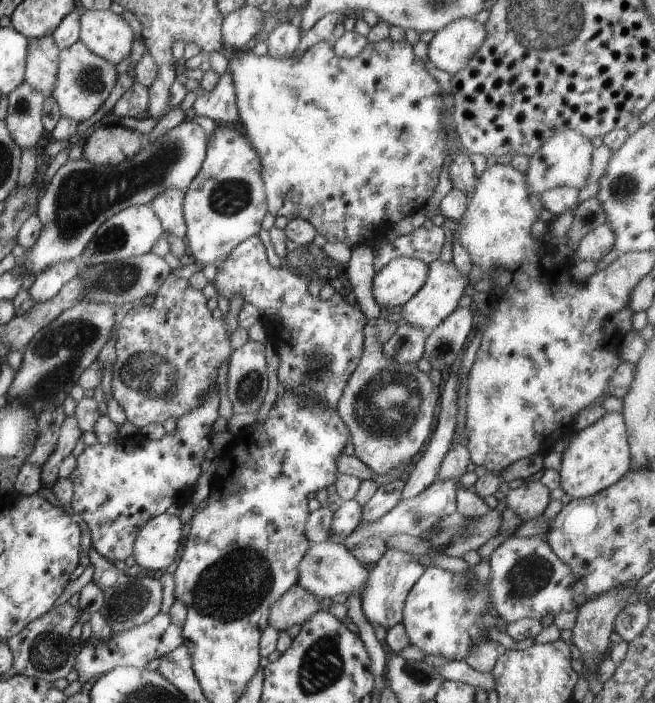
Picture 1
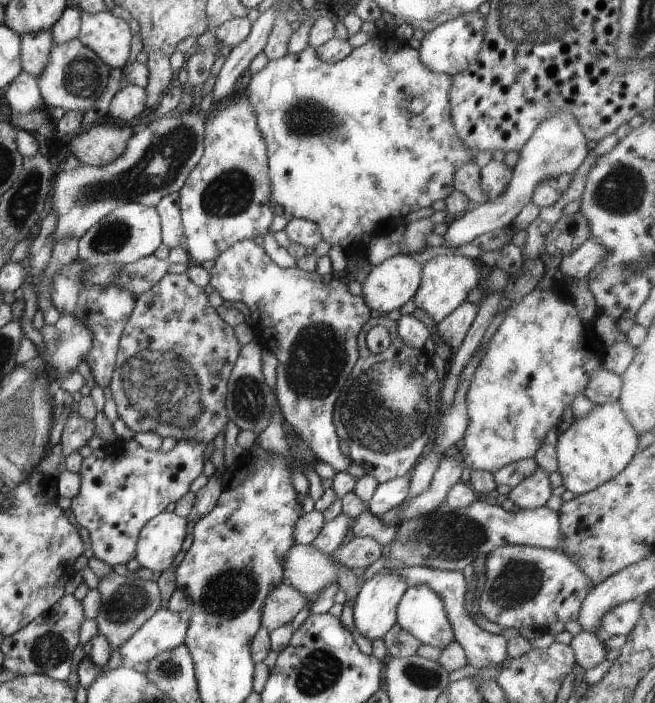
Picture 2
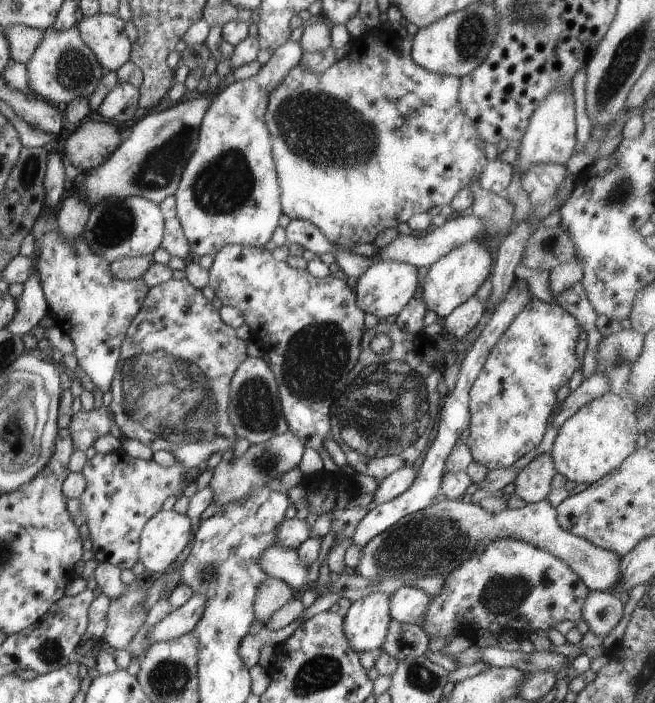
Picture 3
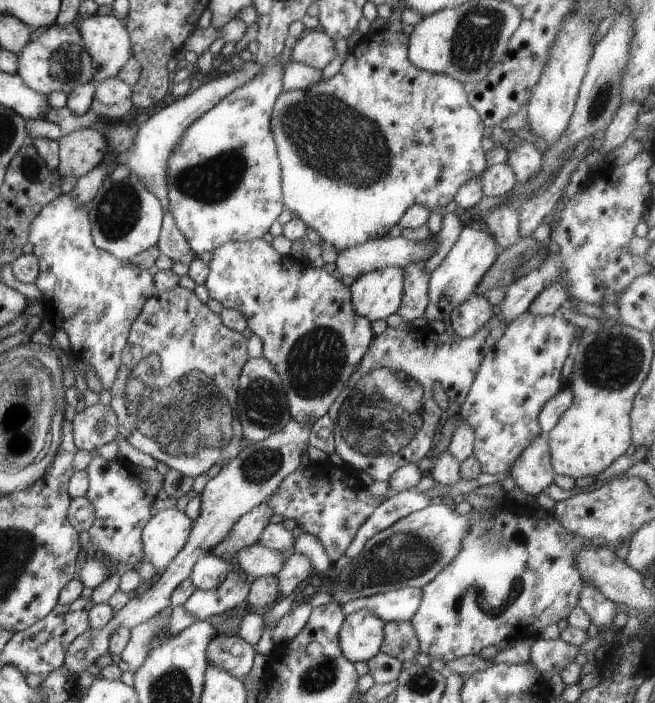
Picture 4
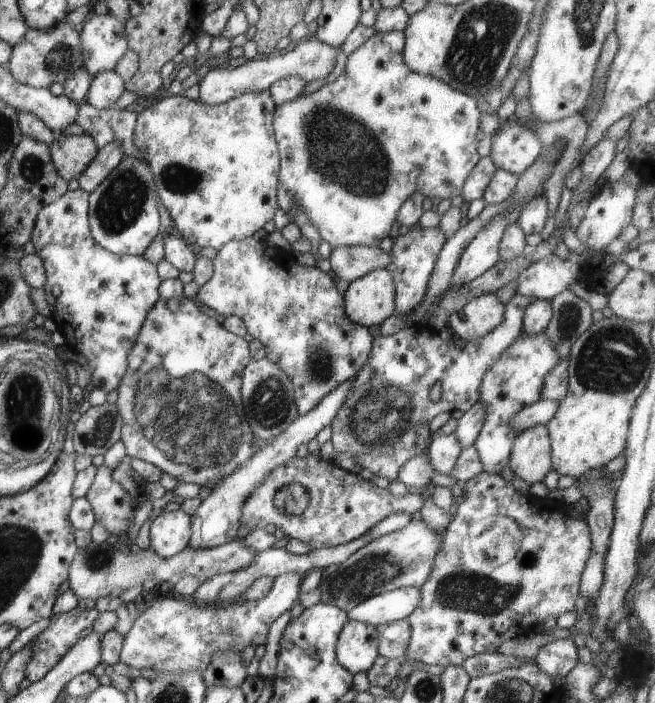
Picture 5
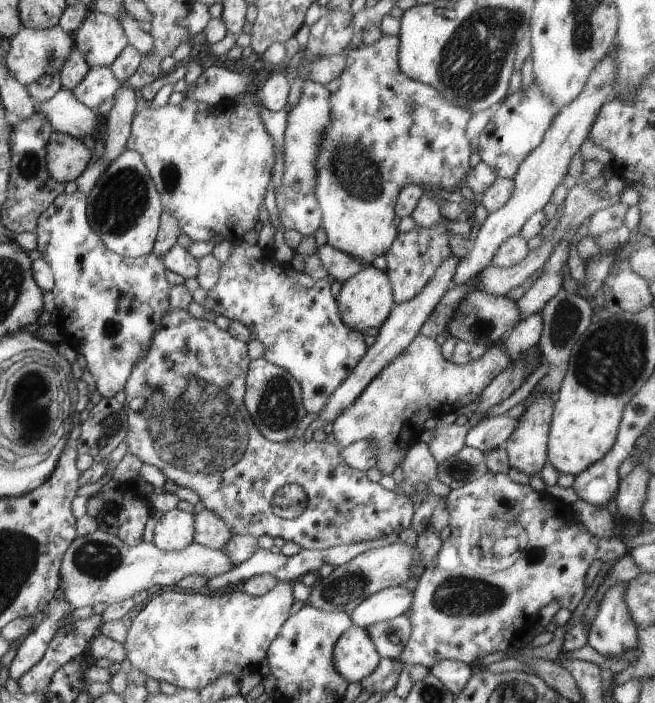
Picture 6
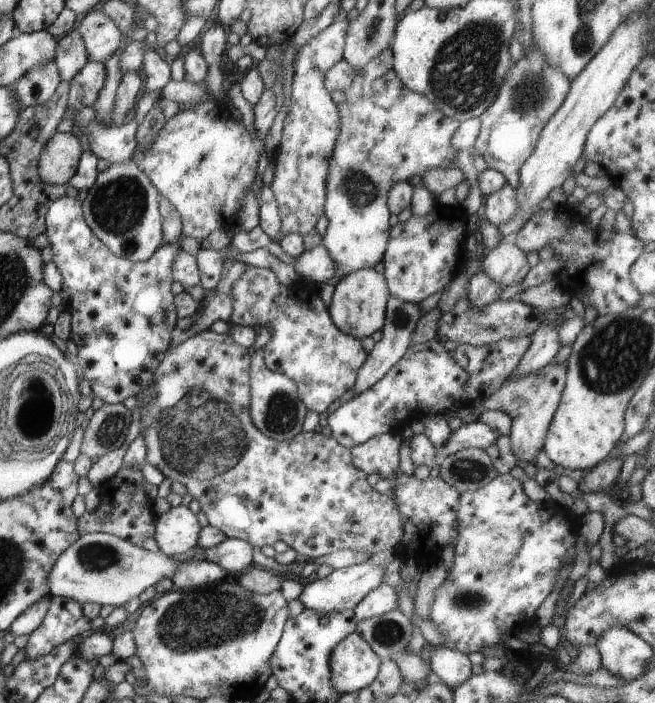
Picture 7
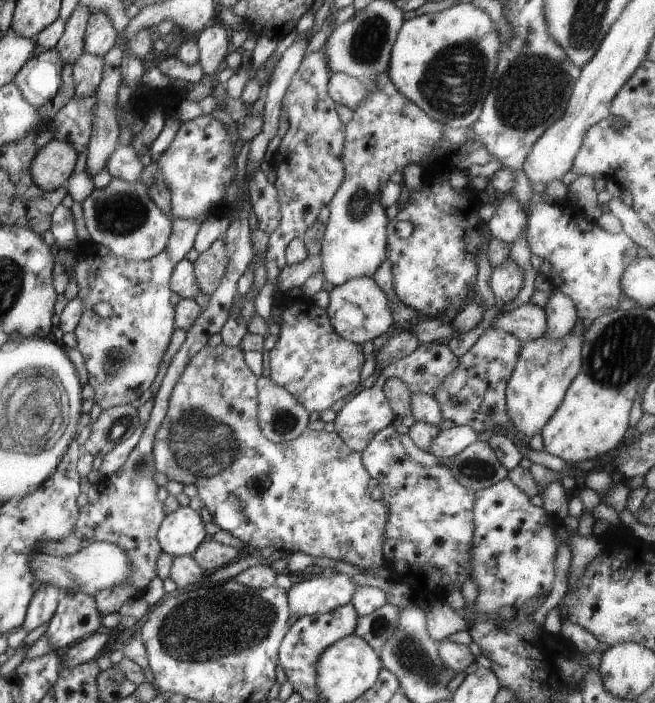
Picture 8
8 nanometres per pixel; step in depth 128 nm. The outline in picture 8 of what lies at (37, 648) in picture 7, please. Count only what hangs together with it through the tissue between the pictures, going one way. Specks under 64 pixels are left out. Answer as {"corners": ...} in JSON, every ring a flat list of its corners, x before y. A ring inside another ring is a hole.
{"corners":[[79,592,63,595,43,635,49,639,52,649,64,649,95,632,102,618,91,595]]}

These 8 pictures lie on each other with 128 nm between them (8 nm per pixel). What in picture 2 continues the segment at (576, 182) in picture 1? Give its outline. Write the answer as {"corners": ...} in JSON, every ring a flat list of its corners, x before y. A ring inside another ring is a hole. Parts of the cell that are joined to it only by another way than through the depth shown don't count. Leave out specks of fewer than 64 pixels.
{"corners":[[557,111,544,118,525,144,518,150,517,162,513,165,510,181,495,199,487,199,470,211,463,213,446,226,442,245,449,248,461,246,476,236,494,228,510,225,515,215,530,202,530,196,537,182,545,177,572,174,589,152,585,147,586,138,581,134,578,122,567,111]]}

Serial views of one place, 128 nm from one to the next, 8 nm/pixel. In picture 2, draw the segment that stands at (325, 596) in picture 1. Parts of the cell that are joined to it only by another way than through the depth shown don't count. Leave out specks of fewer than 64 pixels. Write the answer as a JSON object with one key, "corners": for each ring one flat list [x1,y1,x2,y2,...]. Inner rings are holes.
{"corners":[[291,545,282,556,282,582,298,590,310,598,330,582,336,582,337,569,344,569,340,563,331,562,327,553,319,552,319,549,309,545]]}

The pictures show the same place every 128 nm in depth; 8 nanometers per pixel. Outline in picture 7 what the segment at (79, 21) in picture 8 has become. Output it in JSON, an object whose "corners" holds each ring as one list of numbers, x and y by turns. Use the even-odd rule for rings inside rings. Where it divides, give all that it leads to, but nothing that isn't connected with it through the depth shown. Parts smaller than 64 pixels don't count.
{"corners":[[71,29,56,41,54,61,61,81,69,81,88,60,84,42,77,29]]}

